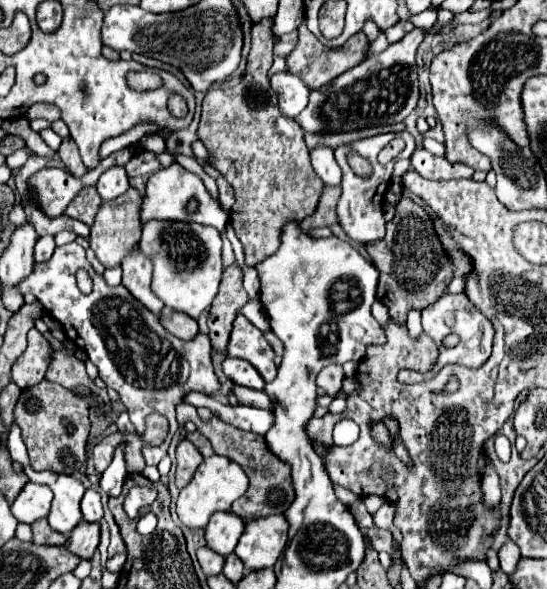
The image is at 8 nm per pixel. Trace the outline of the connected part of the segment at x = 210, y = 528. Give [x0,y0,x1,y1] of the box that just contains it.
[206,511,244,555]

